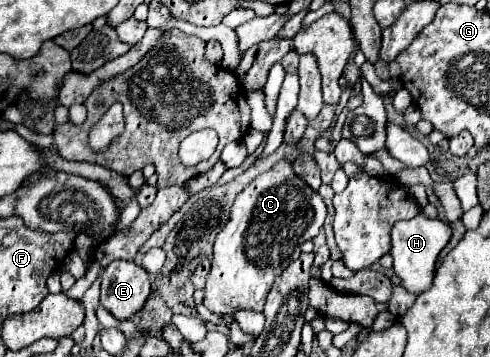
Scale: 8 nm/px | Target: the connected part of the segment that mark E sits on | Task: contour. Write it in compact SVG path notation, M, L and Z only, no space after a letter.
M112 261L102 271L100 303L118 321L132 319L142 311L150 295L148 273L132 261Z

